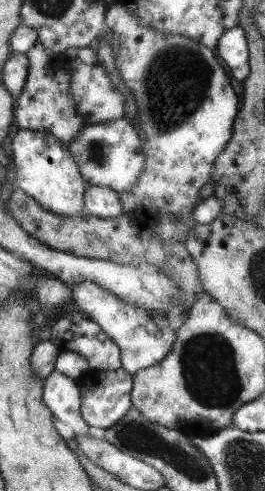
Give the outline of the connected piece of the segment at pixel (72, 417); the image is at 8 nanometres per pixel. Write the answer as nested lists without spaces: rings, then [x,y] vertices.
[[[52,370],[41,382],[41,401],[52,417],[69,425],[73,430],[74,437],[88,435],[93,439],[102,439],[100,430],[93,430],[80,418],[77,379],[69,379],[62,373]]]

